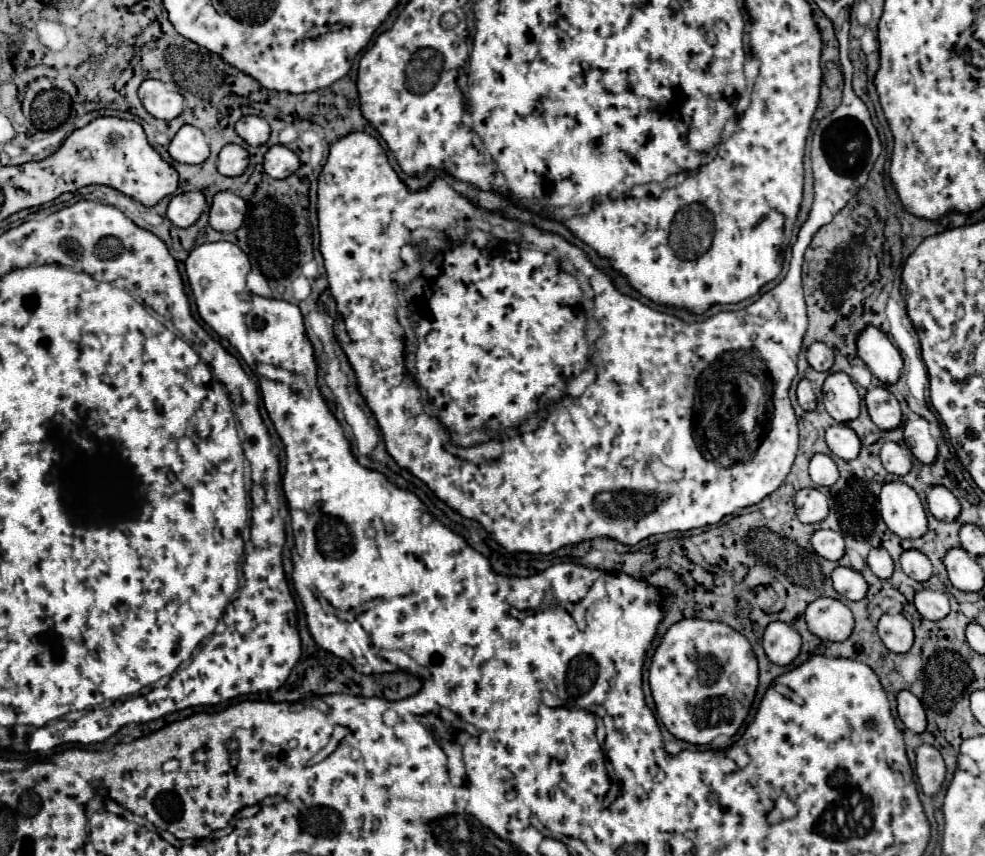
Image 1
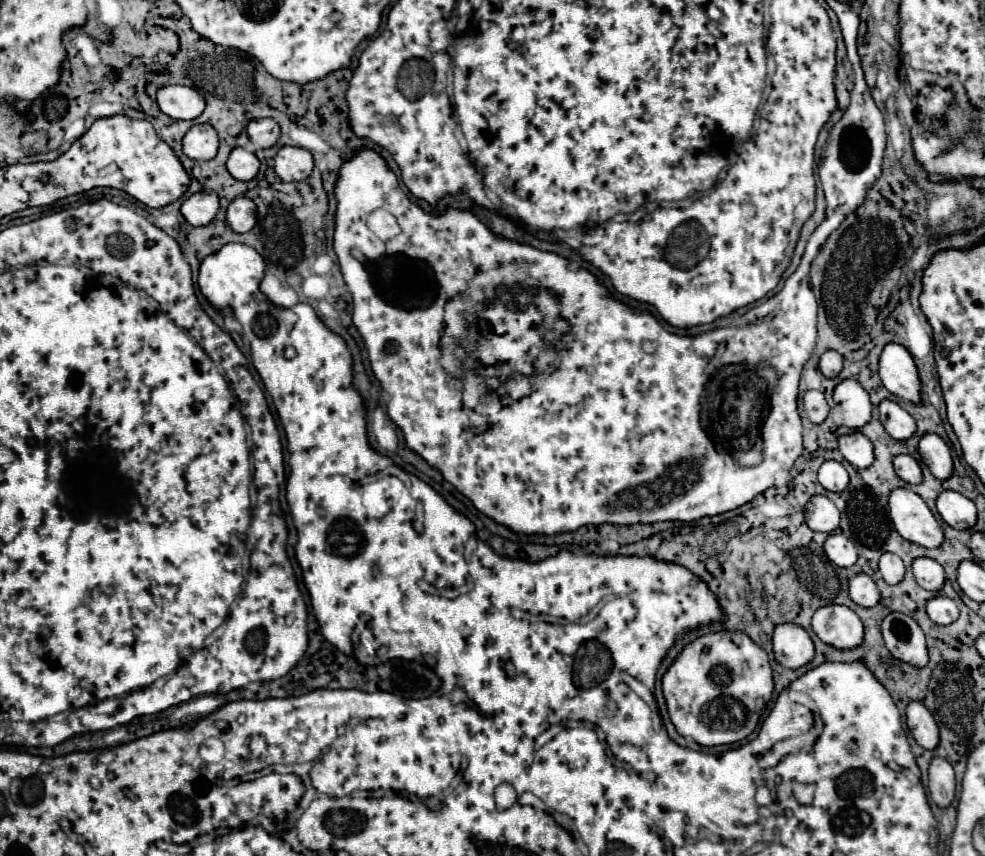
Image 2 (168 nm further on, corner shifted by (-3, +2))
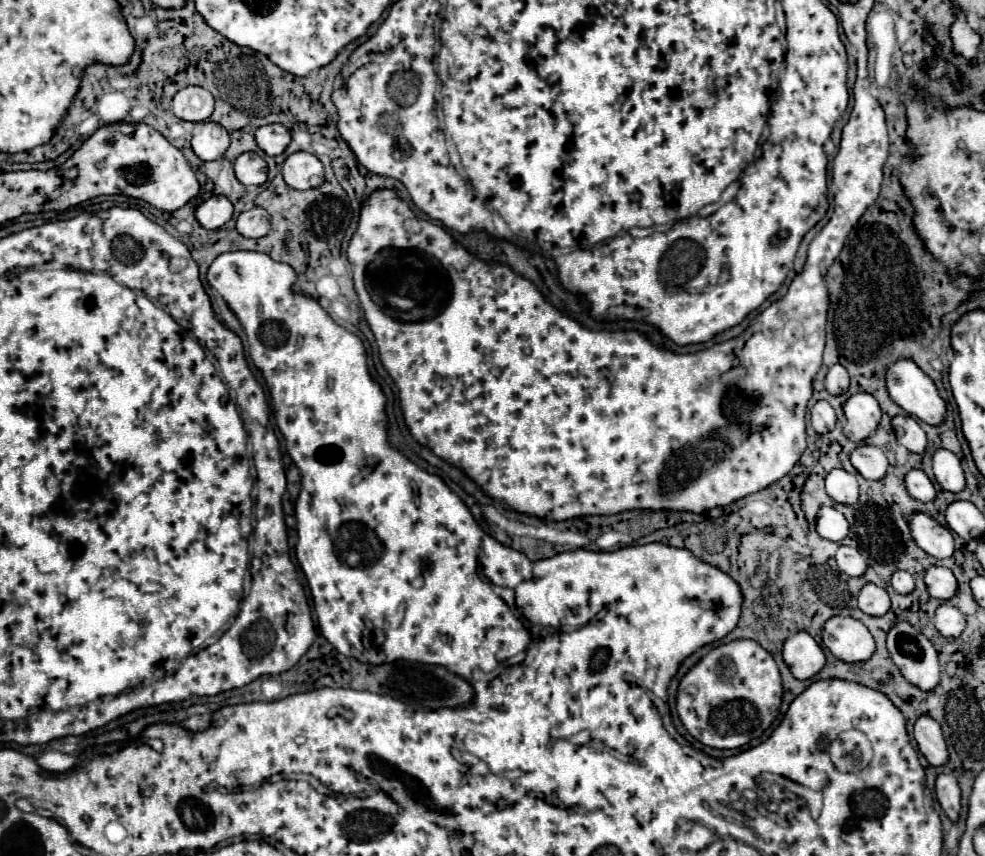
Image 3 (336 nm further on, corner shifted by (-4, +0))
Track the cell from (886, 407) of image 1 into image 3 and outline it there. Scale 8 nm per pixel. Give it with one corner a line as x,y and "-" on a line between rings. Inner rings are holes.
895,416
893,418
893,428
897,434
897,440
901,446
905,446
913,454
923,454
927,448
927,436
923,428
917,424
915,418
911,416

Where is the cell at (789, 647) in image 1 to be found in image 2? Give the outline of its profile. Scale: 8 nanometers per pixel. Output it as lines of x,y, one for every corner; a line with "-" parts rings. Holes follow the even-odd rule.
780,624
772,636
774,656
788,668
800,668
814,658
814,644
808,632
798,624

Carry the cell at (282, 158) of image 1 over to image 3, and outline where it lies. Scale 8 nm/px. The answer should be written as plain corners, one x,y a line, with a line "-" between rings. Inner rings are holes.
295,152
283,164
283,178
291,188
309,190
323,184
323,164
309,152

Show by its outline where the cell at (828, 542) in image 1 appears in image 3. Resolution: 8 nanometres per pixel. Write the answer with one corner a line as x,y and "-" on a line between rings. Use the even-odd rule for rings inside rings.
841,546
837,550
835,560
839,564
839,570
847,576
863,576
867,570
867,560
851,546

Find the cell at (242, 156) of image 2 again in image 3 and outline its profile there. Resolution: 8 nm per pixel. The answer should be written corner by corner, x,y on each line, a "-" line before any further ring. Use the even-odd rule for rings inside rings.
245,152
235,160
235,174
245,186
261,186
267,180
267,162
255,152

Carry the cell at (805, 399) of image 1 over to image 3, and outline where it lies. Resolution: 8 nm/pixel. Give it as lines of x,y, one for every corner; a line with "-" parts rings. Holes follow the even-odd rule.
819,400
811,408
811,426
815,428
817,434
827,434
835,428
835,424
837,424
835,410
829,406
827,400

